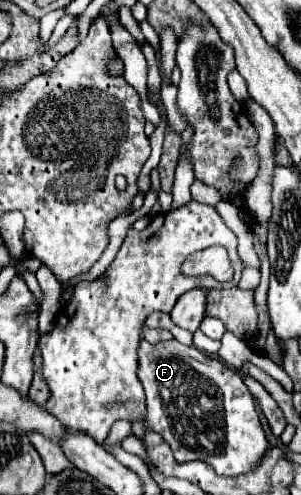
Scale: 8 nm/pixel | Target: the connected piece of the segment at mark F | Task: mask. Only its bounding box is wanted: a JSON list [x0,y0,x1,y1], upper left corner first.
[133,339,269,477]

